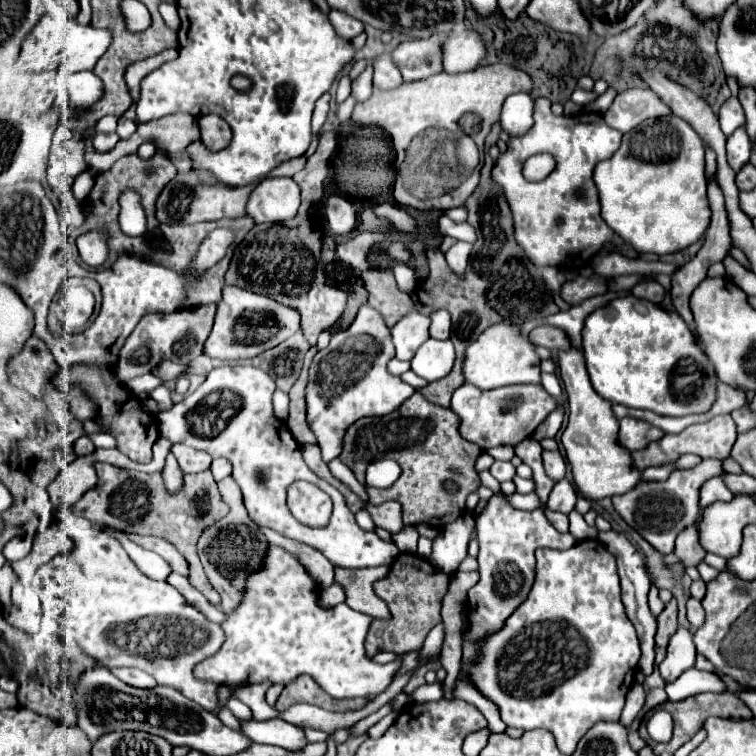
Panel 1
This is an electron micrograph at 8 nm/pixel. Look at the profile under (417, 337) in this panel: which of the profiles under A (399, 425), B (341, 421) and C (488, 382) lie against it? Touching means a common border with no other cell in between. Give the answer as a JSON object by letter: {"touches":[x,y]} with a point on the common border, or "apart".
{"A":"apart","B":{"touches":[393,343]},"C":"apart"}

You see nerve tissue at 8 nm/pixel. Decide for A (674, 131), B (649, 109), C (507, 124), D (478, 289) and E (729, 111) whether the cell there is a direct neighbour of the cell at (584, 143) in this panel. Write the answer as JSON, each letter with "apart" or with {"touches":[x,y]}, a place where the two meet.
{"A":{"touches":[600,203]},"B":{"touches":[611,127]},"C":{"touches":[532,125]},"D":{"touches":[512,220]},"E":"apart"}

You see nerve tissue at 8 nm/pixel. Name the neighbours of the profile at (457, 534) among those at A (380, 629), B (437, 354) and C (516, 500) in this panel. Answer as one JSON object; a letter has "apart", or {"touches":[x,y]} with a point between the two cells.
{"A":{"touches":[439,568]},"B":"apart","C":"apart"}

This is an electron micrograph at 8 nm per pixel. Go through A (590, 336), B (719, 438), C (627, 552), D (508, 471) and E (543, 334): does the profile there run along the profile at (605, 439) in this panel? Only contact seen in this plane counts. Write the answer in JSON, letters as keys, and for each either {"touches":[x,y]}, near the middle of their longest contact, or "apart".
{"A":{"touches":[591,382]},"B":{"touches":[634,463]},"C":"apart","D":"apart","E":{"touches":[563,350]}}

